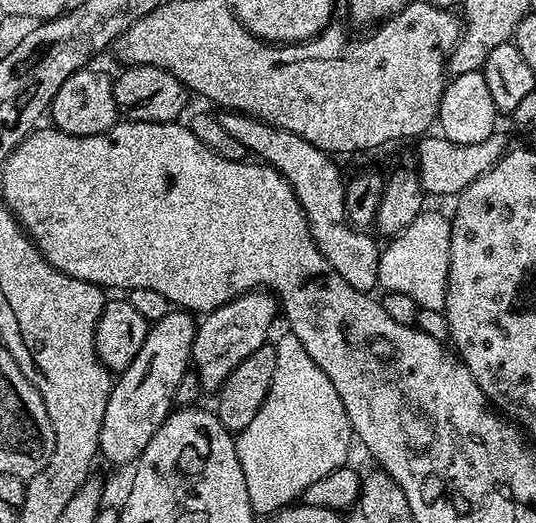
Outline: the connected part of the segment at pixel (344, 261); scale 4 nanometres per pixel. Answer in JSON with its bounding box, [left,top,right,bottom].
[216,111,381,294]

